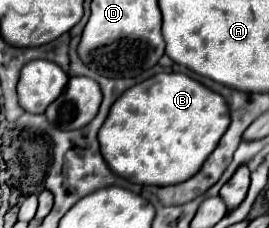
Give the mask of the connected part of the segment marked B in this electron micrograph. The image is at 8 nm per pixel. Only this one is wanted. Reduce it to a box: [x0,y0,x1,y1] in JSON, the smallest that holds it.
[100,73,230,185]

